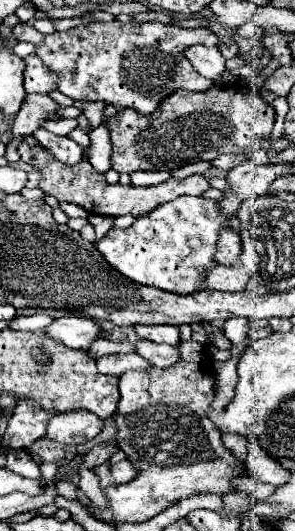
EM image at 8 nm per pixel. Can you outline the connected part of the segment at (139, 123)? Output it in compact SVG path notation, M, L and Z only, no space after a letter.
M211 86L205 92L185 92L179 90L165 98L159 108L149 114L141 116L129 108L119 110L111 122L109 118L105 124L109 126L111 134L111 168L117 172L137 172L137 170L177 170L181 166L199 162L199 160L215 160L221 154L239 154L249 148L259 148L263 140L271 134L275 122L275 112L271 104L267 104L259 94L255 94L247 86Z

